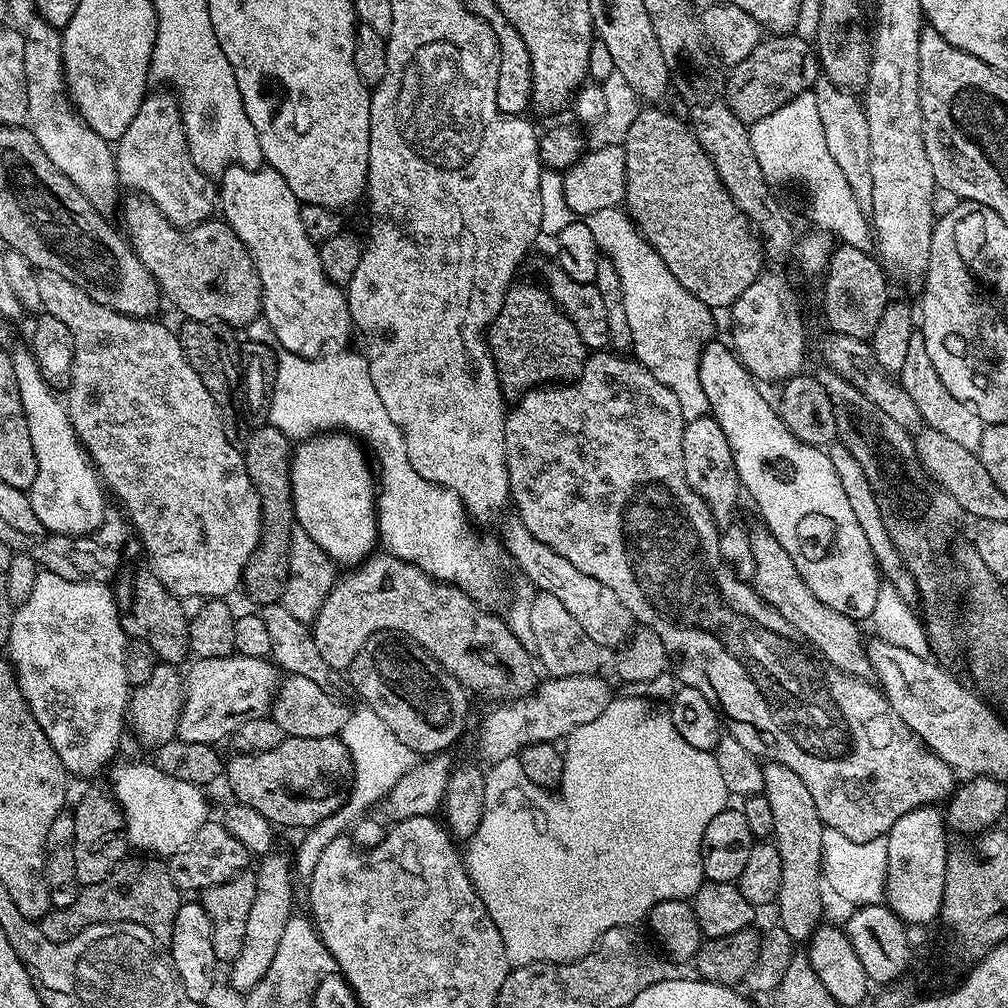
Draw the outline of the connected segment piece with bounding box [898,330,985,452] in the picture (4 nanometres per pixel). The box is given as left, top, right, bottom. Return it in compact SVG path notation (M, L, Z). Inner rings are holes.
M919 330L913 331L904 365L898 373L898 379L902 390L906 390L906 394L910 394L910 398L913 400L914 406L918 406L918 414L927 427L938 430L938 434L951 438L958 446L966 446L966 450L976 452L979 449L985 425L984 420L967 402L954 398L954 394L950 394L950 390L946 390L942 378L938 378L938 370L934 370L934 362L930 362L930 353L926 350L924 333Z

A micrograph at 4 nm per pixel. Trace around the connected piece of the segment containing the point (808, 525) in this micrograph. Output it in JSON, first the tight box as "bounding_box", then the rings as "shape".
{"bounding_box":[698,343,882,621],"shape":[[[716,343],[705,344],[704,351],[700,353],[698,378],[702,378],[711,415],[716,417],[718,426],[722,426],[726,442],[730,442],[743,491],[752,495],[764,519],[761,520],[763,527],[769,528],[774,538],[782,542],[782,550],[790,554],[790,562],[794,562],[814,598],[818,598],[818,602],[826,602],[826,606],[838,610],[838,614],[846,614],[851,620],[867,621],[874,610],[874,602],[878,602],[882,577],[870,550],[870,542],[866,542],[866,533],[862,531],[862,526],[858,526],[858,518],[854,518],[854,510],[842,490],[842,482],[838,482],[834,462],[830,462],[823,447],[802,442],[784,425],[773,401],[771,404],[760,393],[761,385],[744,369],[739,355],[727,343]]]}

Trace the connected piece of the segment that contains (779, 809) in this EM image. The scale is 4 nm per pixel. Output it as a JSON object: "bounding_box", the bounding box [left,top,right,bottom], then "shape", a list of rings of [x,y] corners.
{"bounding_box":[764,762,825,942],"shape":[[[768,762],[764,764],[764,790],[766,802],[774,814],[774,843],[782,858],[782,886],[774,905],[780,911],[778,926],[794,942],[807,942],[812,939],[822,923],[824,900],[820,897],[822,888],[823,846],[825,826],[820,821],[818,806],[806,790],[806,782],[790,770],[790,766]]]}

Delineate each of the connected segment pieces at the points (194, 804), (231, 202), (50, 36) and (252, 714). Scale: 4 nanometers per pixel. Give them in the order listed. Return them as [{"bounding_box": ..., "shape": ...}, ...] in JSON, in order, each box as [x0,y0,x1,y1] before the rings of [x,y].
[{"bounding_box":[111,764,209,858],"shape":[[[120,764],[113,770],[111,791],[124,813],[124,827],[133,849],[156,858],[171,858],[191,842],[209,819],[208,804],[200,793],[203,791],[176,776],[167,776],[152,764]]]},{"bounding_box":[218,164,354,358],"shape":[[[234,164],[219,173],[218,208],[221,213],[224,211],[224,223],[232,227],[234,234],[238,234],[252,256],[260,279],[262,318],[270,326],[276,336],[276,344],[283,351],[315,358],[333,346],[344,346],[348,335],[353,335],[354,325],[350,318],[345,289],[341,285],[331,284],[322,270],[320,250],[317,241],[306,234],[306,226],[300,217],[301,207],[294,190],[286,186],[286,178],[282,178],[278,170],[267,166],[244,168],[240,164]]]},{"bounding_box":[22,14,122,214],"shape":[[[32,14],[32,17],[25,22],[24,28],[22,27],[22,35],[26,70],[26,102],[28,103],[26,120],[30,130],[34,138],[38,138],[38,146],[42,146],[46,158],[50,158],[50,162],[54,162],[54,166],[58,166],[58,170],[62,170],[62,174],[66,174],[66,178],[70,178],[70,182],[78,186],[80,193],[96,207],[97,212],[108,214],[108,211],[115,206],[116,199],[118,204],[121,199],[120,192],[122,193],[120,176],[116,172],[116,153],[113,145],[98,134],[94,134],[94,130],[86,126],[80,113],[72,107],[72,100],[68,96],[68,83],[64,81],[64,59],[62,58],[64,37],[61,29],[50,26],[50,22],[43,20],[39,14]]]},{"bounding_box":[176,655,278,744],"shape":[[[231,655],[226,657],[210,657],[197,659],[196,665],[186,672],[184,681],[184,705],[176,731],[179,743],[186,744],[214,744],[220,740],[227,741],[242,722],[250,718],[262,718],[272,711],[272,702],[278,687],[278,668],[271,659],[250,658],[249,656]]]}]

